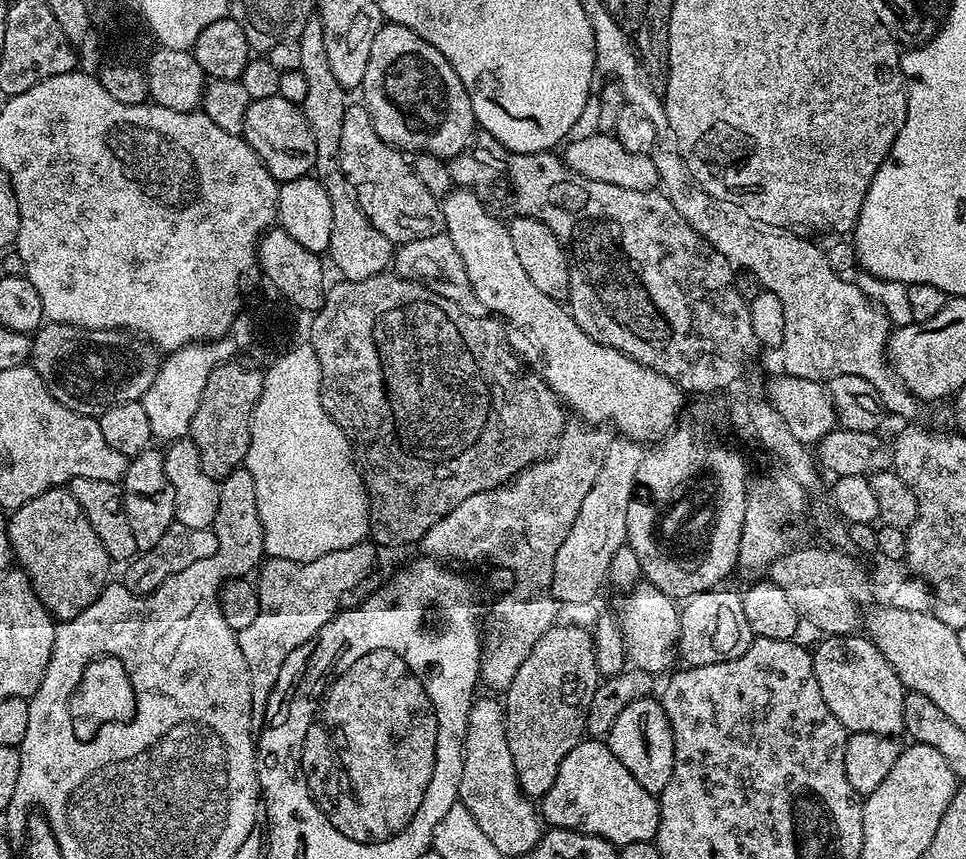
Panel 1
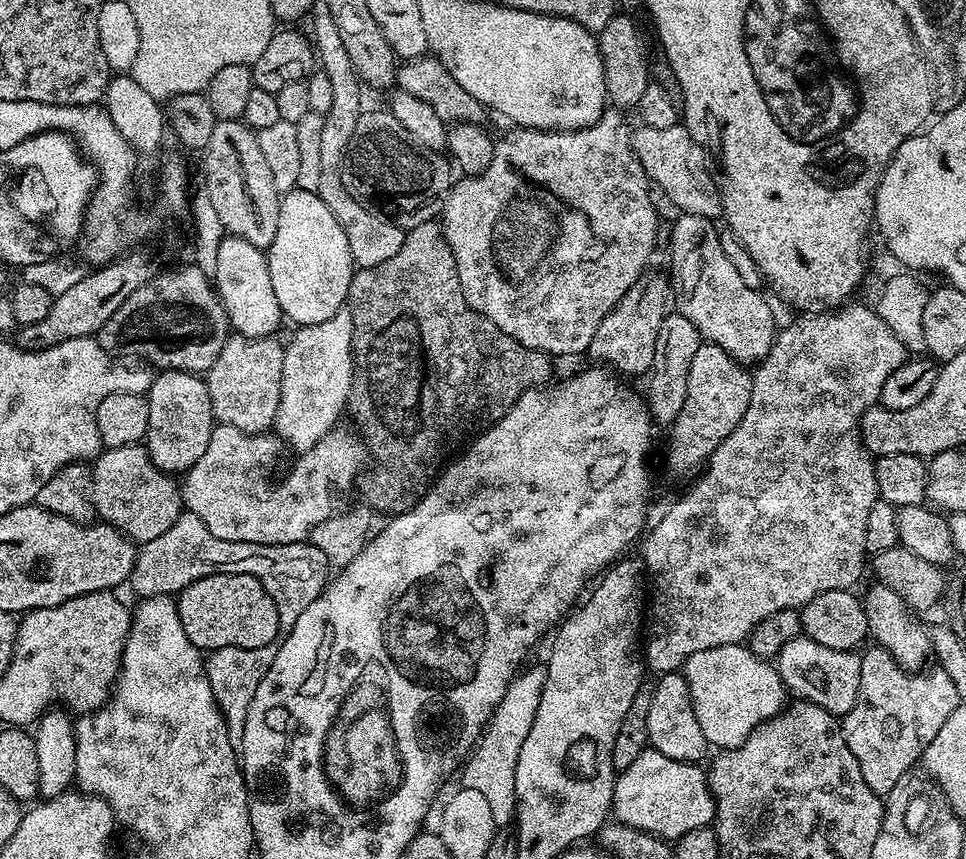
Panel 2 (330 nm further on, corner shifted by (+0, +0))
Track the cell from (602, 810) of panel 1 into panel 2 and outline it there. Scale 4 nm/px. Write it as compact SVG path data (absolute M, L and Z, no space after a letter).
M650 746L630 766L619 769L611 815L619 823L675 842L690 830L709 827L716 818L716 804L708 789L708 777L699 763L666 758Z

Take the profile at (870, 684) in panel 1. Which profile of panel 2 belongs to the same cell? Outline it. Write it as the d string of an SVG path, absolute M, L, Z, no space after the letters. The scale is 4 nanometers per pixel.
M801 634L794 638L794 642L786 642L786 646L782 646L776 655L774 667L785 689L793 697L822 706L837 718L843 718L856 705L860 685L860 656L855 651L830 650L830 646L822 646Z

